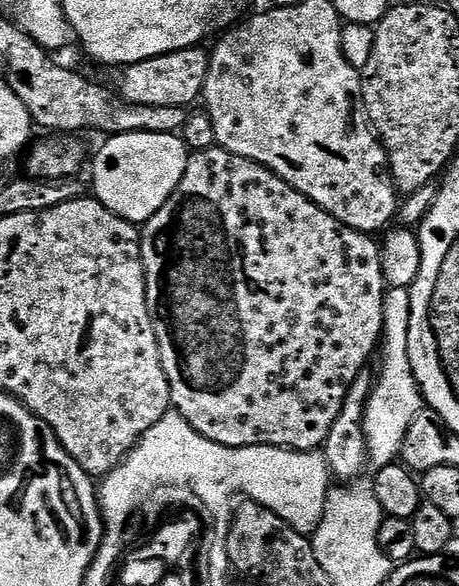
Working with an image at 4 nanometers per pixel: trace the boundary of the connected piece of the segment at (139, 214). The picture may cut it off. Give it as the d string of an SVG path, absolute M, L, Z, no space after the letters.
M133 132L132 134L112 134L107 142L95 154L95 163L91 166L91 182L95 185L94 197L109 212L121 216L126 222L145 224L173 196L181 176L185 176L189 149L179 134L154 134L153 132Z

